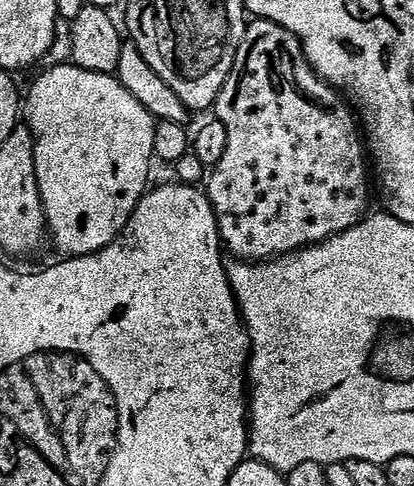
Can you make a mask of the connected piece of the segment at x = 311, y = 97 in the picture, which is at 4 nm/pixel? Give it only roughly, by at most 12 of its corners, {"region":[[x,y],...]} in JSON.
{"region":[[254,19],[208,194],[238,261],[366,218],[347,100]]}

